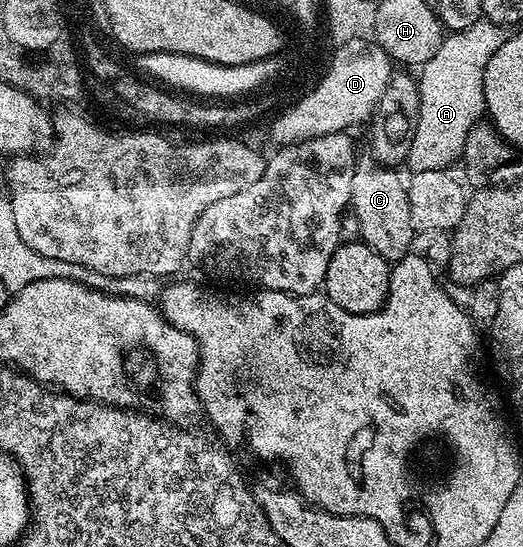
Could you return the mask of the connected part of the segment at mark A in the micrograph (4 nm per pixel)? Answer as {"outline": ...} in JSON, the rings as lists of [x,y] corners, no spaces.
{"outline":[[[482,17],[466,31],[447,34],[438,51],[434,53],[434,58],[421,66],[417,84],[420,94],[418,120],[406,160],[406,165],[412,173],[449,168],[455,160],[457,162],[463,156],[465,139],[470,127],[481,120],[486,111],[485,91],[482,88],[484,68],[487,60],[501,48],[505,40],[503,28]]]}

